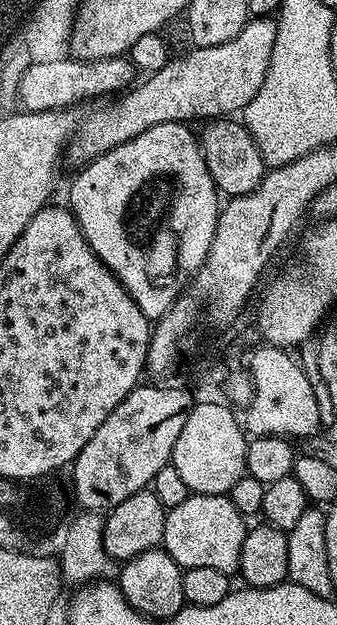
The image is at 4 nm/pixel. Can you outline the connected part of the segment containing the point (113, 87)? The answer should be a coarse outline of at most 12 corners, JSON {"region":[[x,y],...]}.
{"region":[[128,57],[34,61],[22,111],[77,108],[138,81]]}

